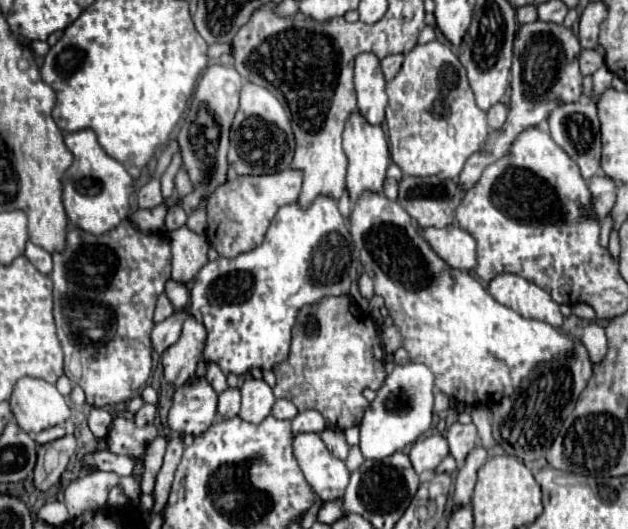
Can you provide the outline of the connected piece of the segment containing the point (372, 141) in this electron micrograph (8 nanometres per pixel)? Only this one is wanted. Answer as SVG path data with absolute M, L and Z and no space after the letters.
M356 109L348 119L344 127L344 153L348 157L348 177L346 187L350 191L350 199L356 201L362 191L382 191L382 183L386 177L386 169L390 165L390 151L388 151L388 139L380 125L372 125L360 115Z

